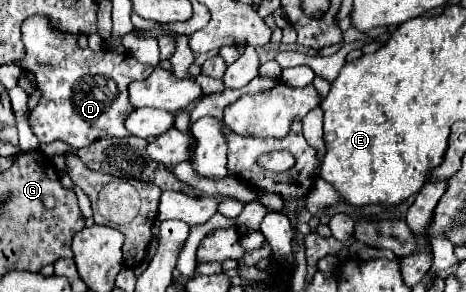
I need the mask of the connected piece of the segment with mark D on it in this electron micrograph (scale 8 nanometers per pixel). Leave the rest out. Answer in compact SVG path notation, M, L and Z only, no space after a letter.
M29 16L23 26L21 26L21 40L25 46L25 56L17 60L17 66L23 72L31 72L37 82L37 90L41 92L39 104L35 110L29 112L29 126L33 134L41 142L55 142L63 140L75 148L85 148L89 142L95 138L129 138L131 134L125 128L125 90L129 88L131 82L135 80L145 80L151 72L153 66L137 62L133 56L127 54L115 54L113 50L99 50L93 52L89 48L79 48L75 36L65 36L65 32L57 32L53 28L51 20L47 16Z

